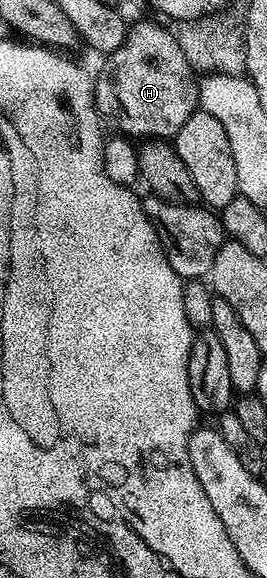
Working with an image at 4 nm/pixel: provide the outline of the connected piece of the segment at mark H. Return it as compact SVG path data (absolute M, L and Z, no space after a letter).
M159 22L132 25L121 46L106 55L103 71L93 78L100 115L119 129L116 131L135 140L174 139L181 124L200 109L200 79L174 33Z

